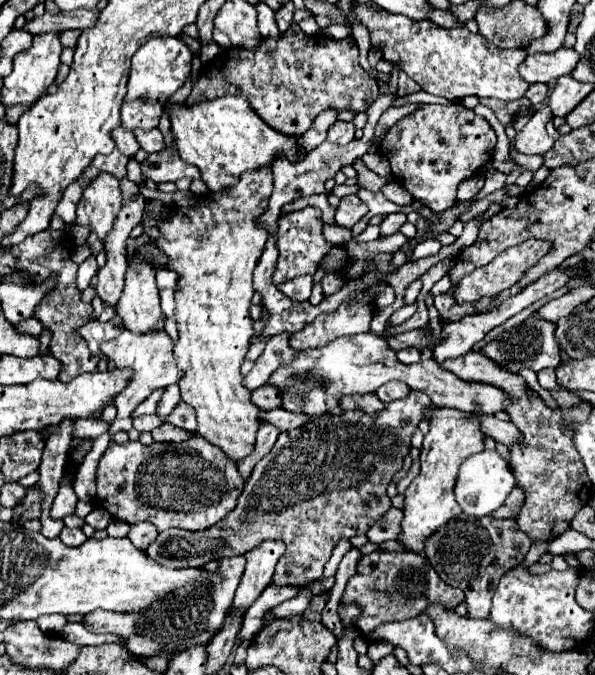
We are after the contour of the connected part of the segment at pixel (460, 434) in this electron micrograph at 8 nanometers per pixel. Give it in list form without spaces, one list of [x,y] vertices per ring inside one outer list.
[[[436,408],[432,412],[430,432],[424,436],[424,446],[420,452],[420,474],[404,492],[406,504],[404,504],[400,544],[404,544],[408,550],[422,552],[424,538],[430,536],[438,526],[446,524],[448,520],[452,520],[462,512],[454,496],[454,486],[460,464],[468,456],[484,450],[486,434],[482,434],[478,418],[480,414],[470,414],[456,408]]]

